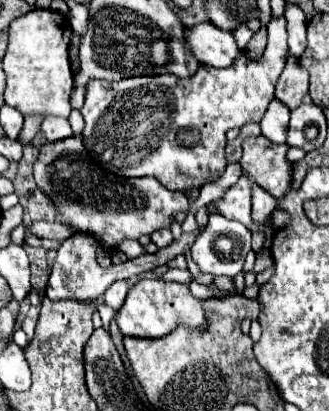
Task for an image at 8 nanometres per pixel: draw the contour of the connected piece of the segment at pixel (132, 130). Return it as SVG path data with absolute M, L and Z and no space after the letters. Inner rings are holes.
M274 17L268 23L268 45L262 59L252 61L242 53L230 67L216 69L202 65L194 79L174 79L166 75L154 77L128 77L108 87L100 85L100 79L90 79L86 85L86 101L80 109L86 121L82 139L86 151L92 157L122 177L156 177L170 191L186 191L190 187L202 187L214 175L222 175L226 167L224 145L226 131L232 127L242 127L244 123L258 123L274 97L276 81L286 65L288 45L286 45L286 21ZM170 79L176 83L172 85Z

